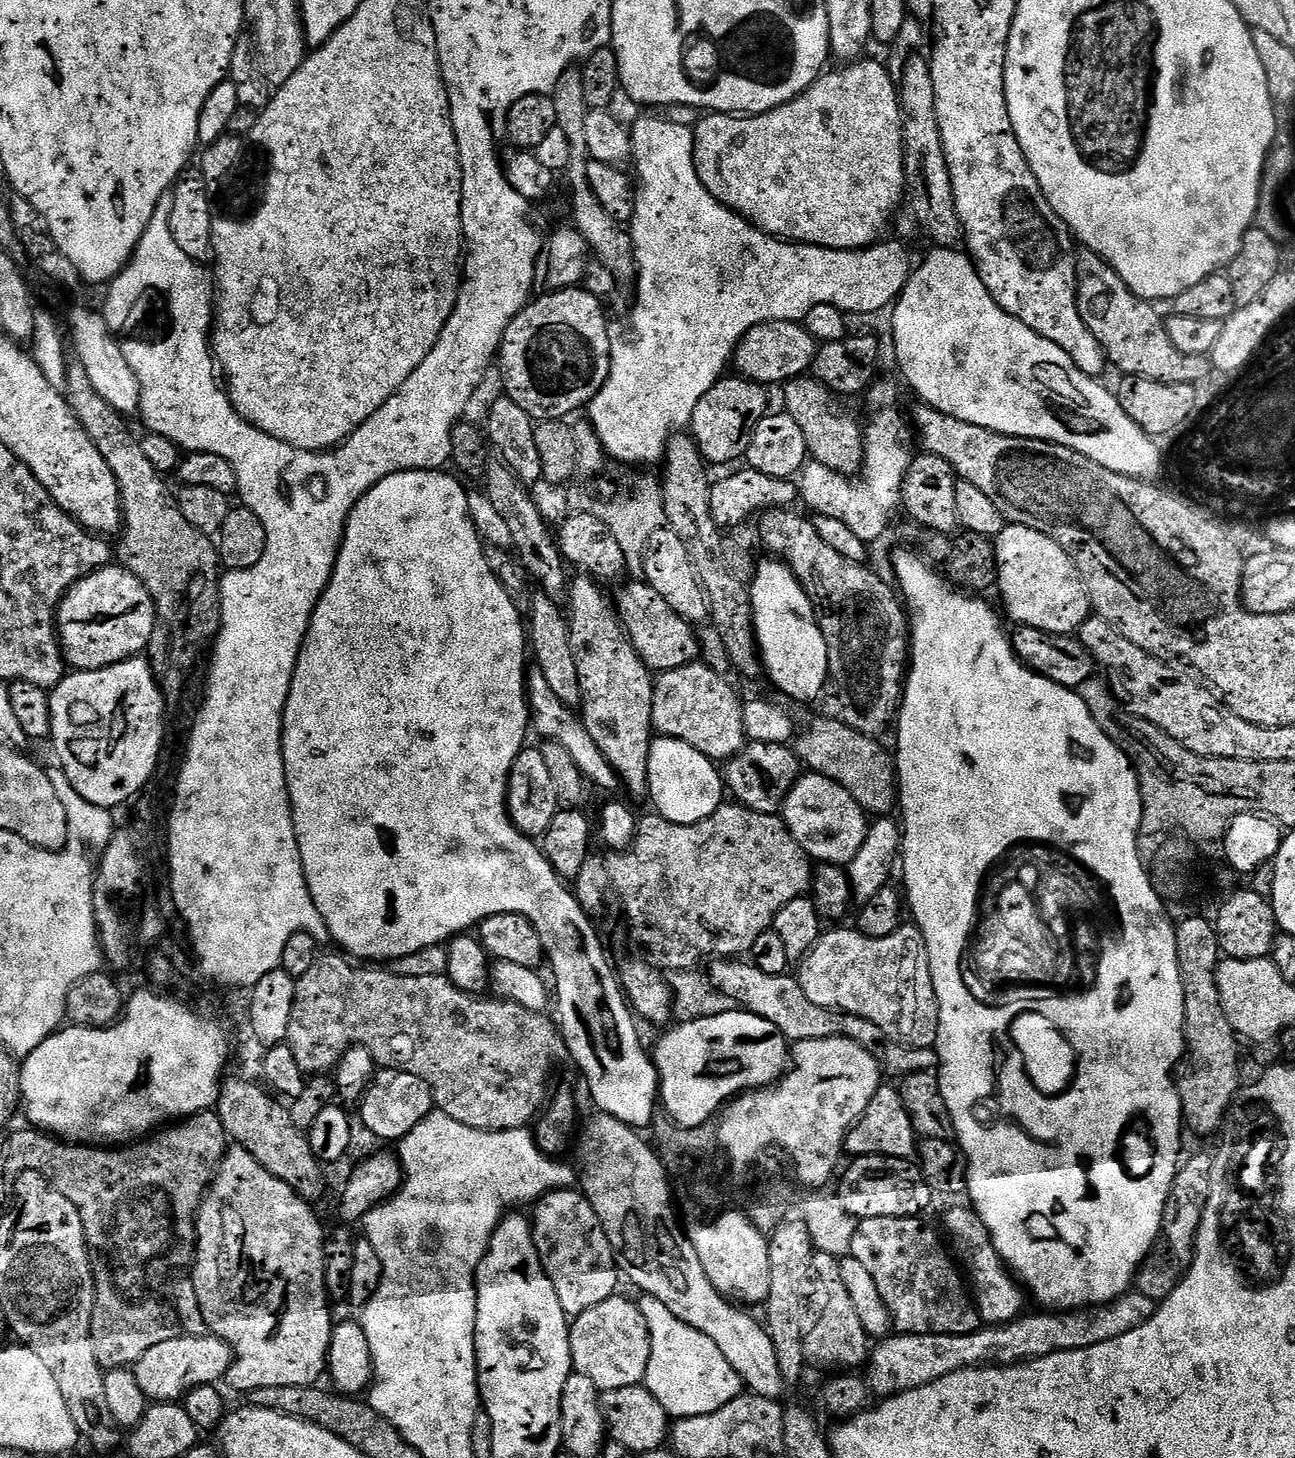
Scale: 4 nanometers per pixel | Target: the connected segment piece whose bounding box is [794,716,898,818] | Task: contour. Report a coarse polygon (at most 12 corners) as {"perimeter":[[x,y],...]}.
{"perimeter":[[816,716],[794,751],[865,813],[897,807],[893,753],[843,719]]}

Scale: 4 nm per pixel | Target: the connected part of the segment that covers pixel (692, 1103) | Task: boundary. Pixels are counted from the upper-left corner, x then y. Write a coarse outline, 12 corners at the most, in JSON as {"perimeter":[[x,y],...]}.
{"perimeter":[[737,1008],[653,1047],[665,1113],[700,1127],[771,1087],[790,1042]]}

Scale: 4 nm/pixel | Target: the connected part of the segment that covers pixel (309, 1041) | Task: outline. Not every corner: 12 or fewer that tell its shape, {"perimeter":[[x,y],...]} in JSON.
{"perimeter":[[321,955],[286,1043],[309,1077],[365,1048],[462,1126],[528,1128],[557,1025],[447,975]]}

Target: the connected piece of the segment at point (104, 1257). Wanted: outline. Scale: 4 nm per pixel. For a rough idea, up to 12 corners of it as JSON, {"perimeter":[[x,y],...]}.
{"perimeter":[[212,1110],[121,1147],[8,1136],[80,1209],[107,1370],[181,1331],[168,1275],[229,1147]]}

